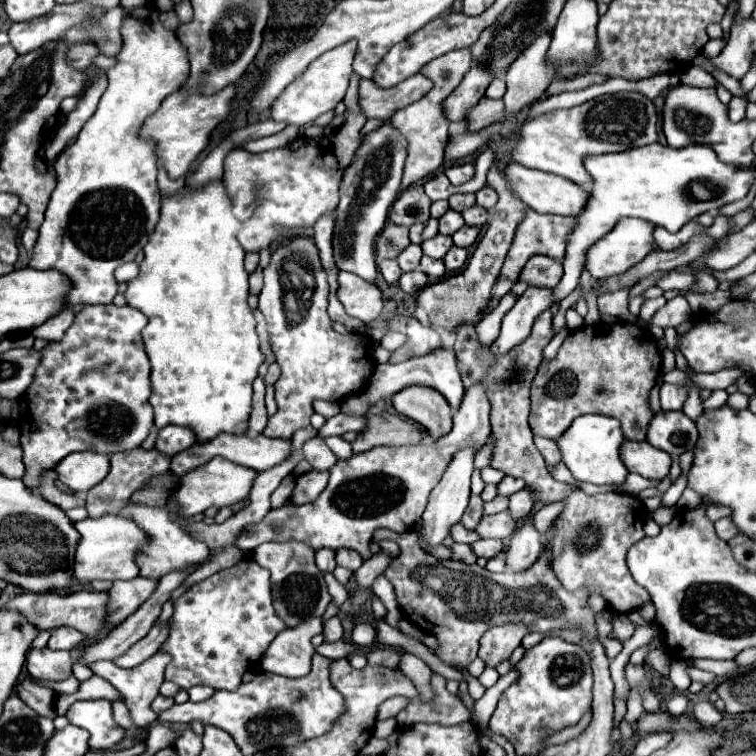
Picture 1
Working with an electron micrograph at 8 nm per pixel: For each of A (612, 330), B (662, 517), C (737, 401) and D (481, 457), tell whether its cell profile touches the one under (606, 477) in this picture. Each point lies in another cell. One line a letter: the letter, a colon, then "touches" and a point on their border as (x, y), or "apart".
A: touches (595, 413)
B: apart
C: apart
D: apart

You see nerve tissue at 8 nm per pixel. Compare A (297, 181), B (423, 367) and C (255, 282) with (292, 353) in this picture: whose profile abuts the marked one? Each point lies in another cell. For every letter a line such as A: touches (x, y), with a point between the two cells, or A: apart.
A: touches (290, 239)
B: touches (360, 392)
C: touches (263, 282)

